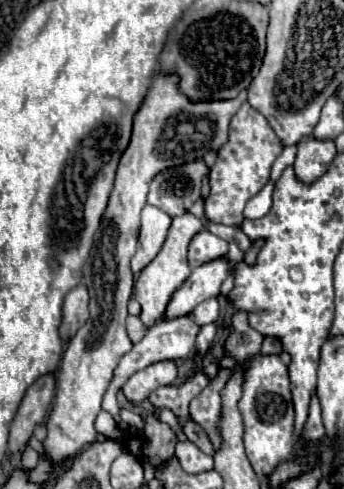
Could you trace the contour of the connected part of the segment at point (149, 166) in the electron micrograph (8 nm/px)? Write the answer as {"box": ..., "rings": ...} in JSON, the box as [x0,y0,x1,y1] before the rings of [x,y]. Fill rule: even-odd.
{"box":[43,73,245,463],"rings":[[[153,73],[151,87],[133,119],[131,141],[121,155],[115,187],[103,213],[99,235],[83,267],[83,283],[91,295],[91,317],[69,341],[59,367],[57,395],[47,419],[47,439],[43,443],[47,455],[55,463],[77,455],[85,445],[95,441],[97,431],[93,423],[101,411],[101,399],[113,379],[119,359],[133,347],[125,331],[127,303],[134,285],[129,261],[137,251],[141,211],[147,203],[149,183],[157,173],[163,173],[169,167],[199,161],[207,151],[219,151],[229,139],[229,121],[243,103],[245,93],[225,101],[189,101],[179,89],[177,73]]]}

